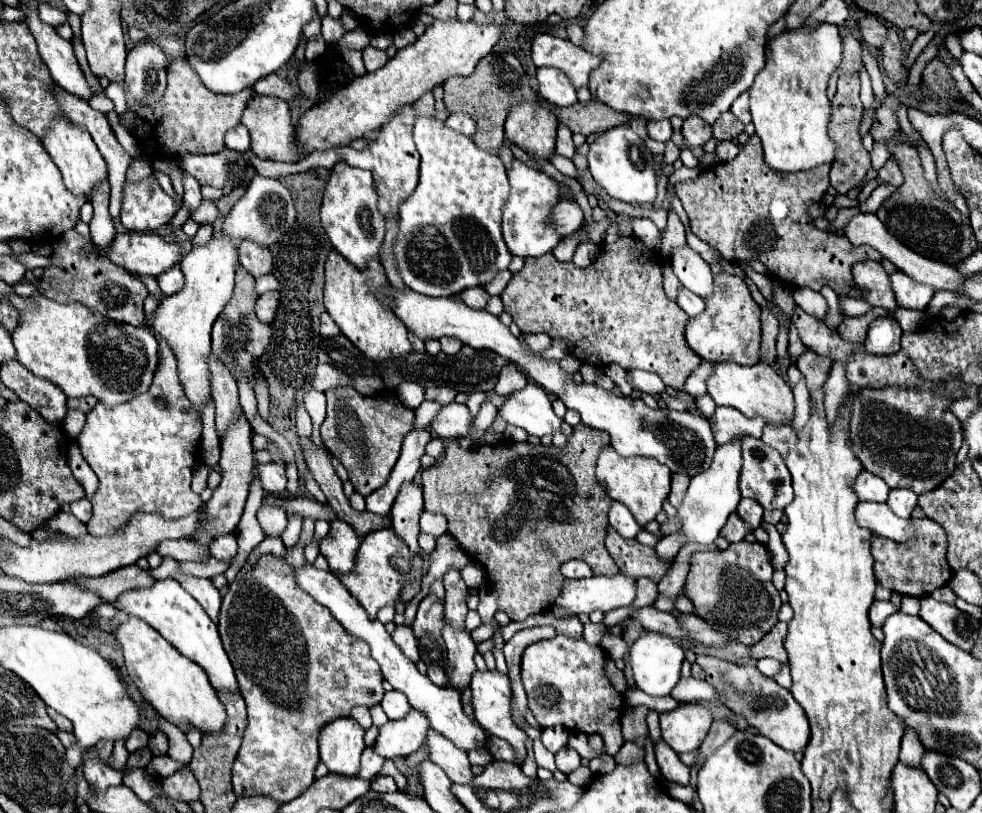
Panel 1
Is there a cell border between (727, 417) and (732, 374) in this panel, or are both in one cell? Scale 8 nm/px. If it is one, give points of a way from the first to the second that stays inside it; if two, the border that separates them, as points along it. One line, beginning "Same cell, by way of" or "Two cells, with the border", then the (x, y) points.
Two cells, with the border (717, 407), (725, 406), (735, 408), (748, 418), (764, 417), (767, 420), (767, 423)

